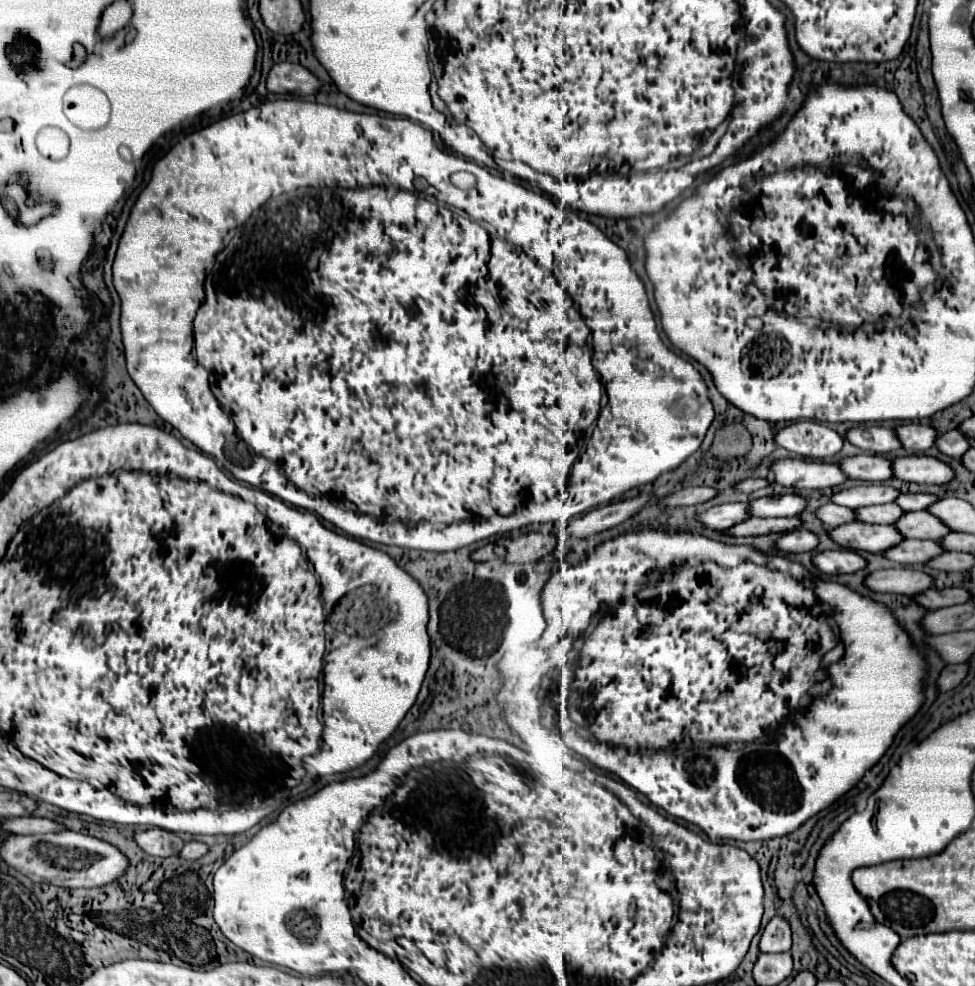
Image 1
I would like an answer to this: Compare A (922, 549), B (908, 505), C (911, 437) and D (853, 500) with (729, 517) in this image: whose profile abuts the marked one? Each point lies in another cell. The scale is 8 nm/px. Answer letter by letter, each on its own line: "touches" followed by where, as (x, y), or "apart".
A: apart
B: apart
C: apart
D: apart

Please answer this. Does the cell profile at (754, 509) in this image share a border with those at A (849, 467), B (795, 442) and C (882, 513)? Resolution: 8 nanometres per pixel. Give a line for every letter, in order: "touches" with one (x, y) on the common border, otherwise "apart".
A: apart
B: apart
C: apart

